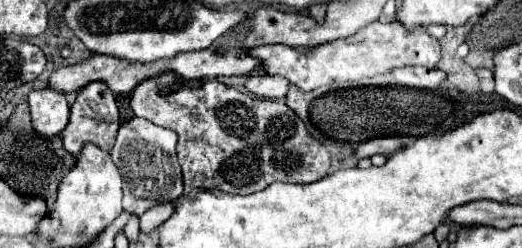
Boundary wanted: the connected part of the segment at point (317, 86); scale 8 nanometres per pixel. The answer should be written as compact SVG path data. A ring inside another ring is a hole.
M374 21L364 27L360 33L330 43L312 47L310 53L300 53L288 45L260 45L248 51L254 59L260 61L262 69L268 75L282 75L290 79L290 87L300 87L304 93L316 93L316 98L323 94L363 86L376 86L376 76L404 67L404 65L424 65L434 69L440 61L440 41L430 37L424 27L406 29L398 21Z

